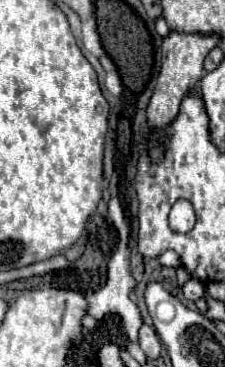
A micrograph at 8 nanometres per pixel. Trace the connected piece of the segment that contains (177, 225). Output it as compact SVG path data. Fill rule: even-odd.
M179 199L179 203L171 207L169 223L171 223L171 229L177 233L185 233L195 225L195 213L191 203L187 203L187 199Z

